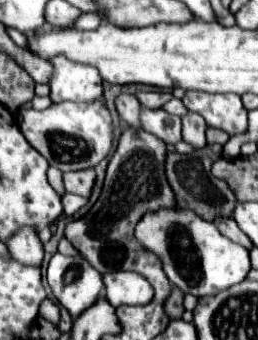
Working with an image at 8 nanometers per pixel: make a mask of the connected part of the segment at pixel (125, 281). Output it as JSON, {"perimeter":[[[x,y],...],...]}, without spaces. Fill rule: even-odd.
{"perimeter":[[[109,272],[103,276],[105,298],[111,306],[143,306],[153,298],[151,284],[137,272]]]}

